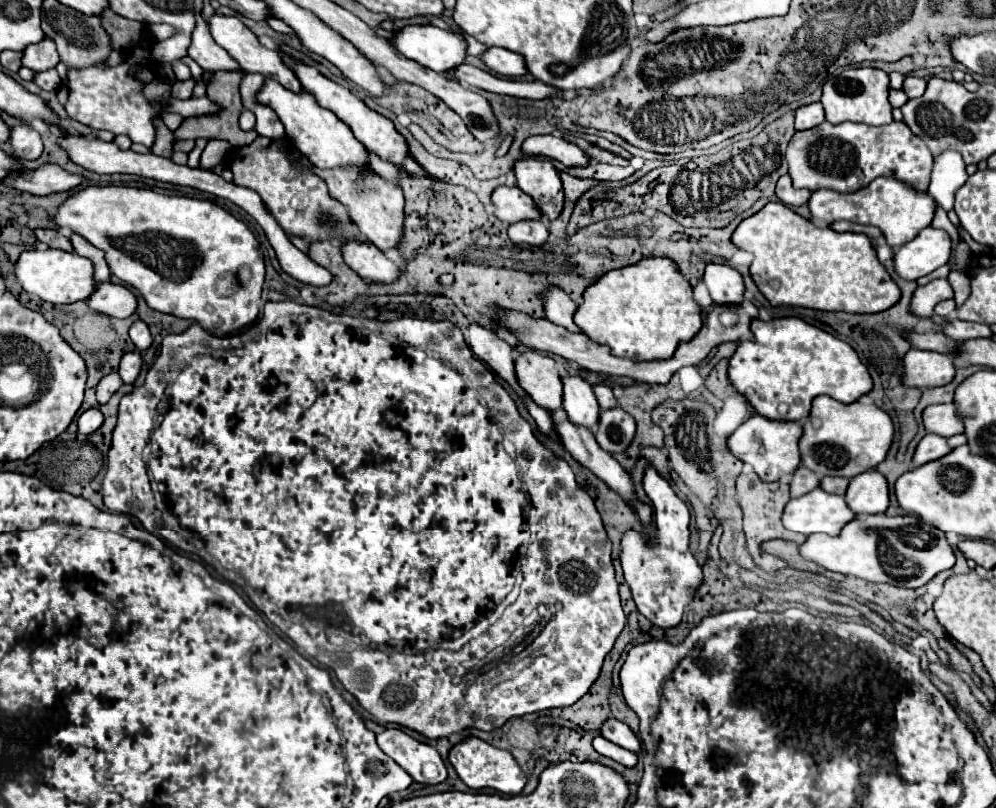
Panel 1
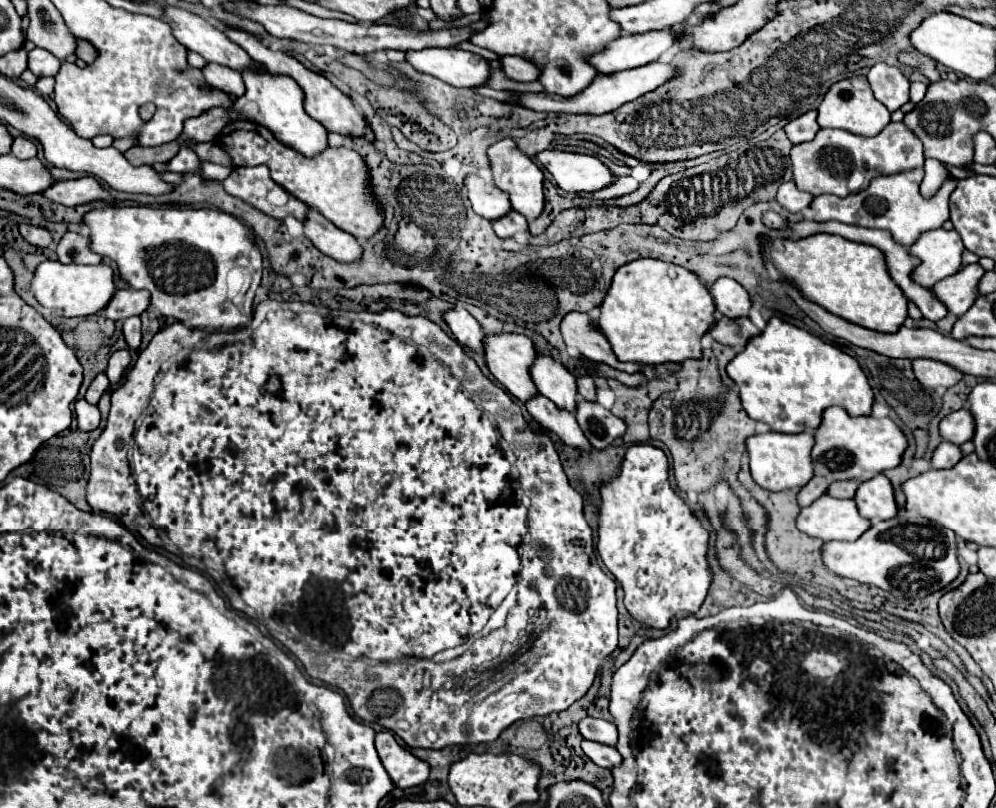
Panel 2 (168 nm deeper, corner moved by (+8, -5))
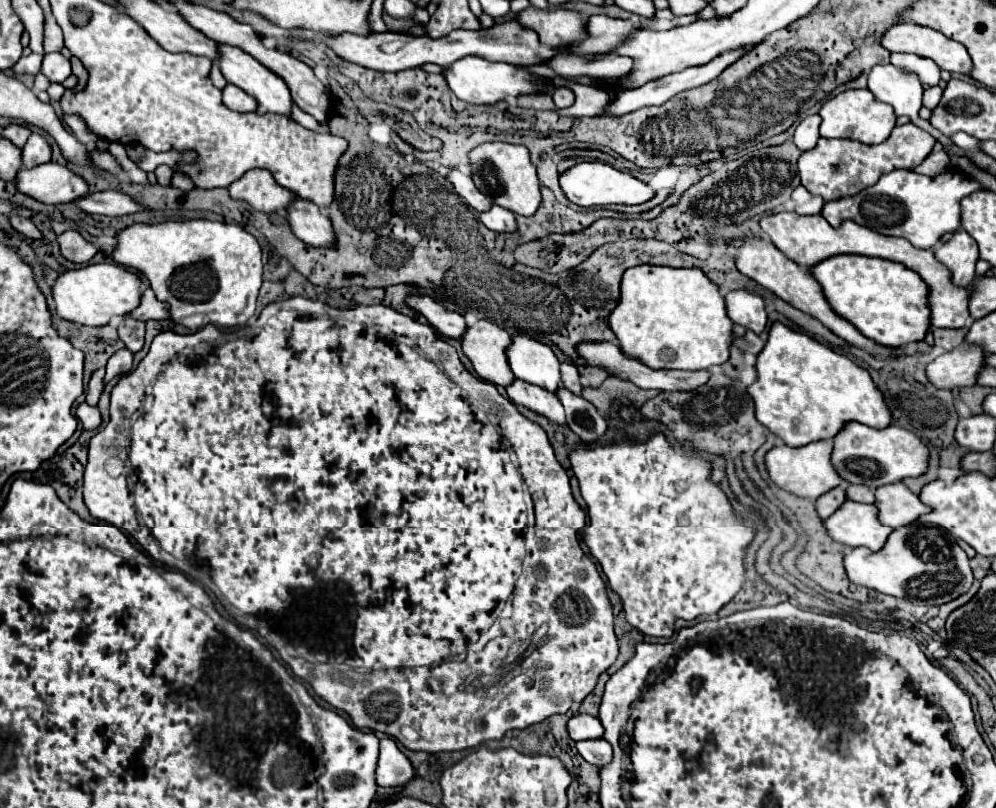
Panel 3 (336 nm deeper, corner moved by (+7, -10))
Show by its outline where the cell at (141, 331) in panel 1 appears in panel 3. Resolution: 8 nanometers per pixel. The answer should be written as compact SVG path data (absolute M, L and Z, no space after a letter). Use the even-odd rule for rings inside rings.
M126 316L118 326L118 336L130 352L138 352L144 346L144 322Z

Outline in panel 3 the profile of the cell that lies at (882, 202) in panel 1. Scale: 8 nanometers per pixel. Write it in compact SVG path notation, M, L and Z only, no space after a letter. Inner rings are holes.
M954 168L948 170L950 172L942 172L934 178L916 174L912 170L888 172L874 186L858 192L856 196L826 202L822 216L832 226L842 226L842 222L852 220L886 236L902 236L916 248L934 248L942 234L954 232L960 226L960 200L980 190L976 180Z

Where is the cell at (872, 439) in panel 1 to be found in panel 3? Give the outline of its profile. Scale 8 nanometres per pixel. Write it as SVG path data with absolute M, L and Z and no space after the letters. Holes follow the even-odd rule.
M850 422L832 438L834 448L832 448L832 466L836 466L836 472L840 478L844 478L844 484L864 484L872 486L872 490L898 482L908 476L920 476L926 472L928 466L928 448L922 444L918 436L912 432L898 428L898 426L886 426L882 430Z

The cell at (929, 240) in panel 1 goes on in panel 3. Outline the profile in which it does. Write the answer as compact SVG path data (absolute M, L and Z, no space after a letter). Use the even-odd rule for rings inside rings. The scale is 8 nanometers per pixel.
M964 230L954 232L948 242L942 242L940 248L934 250L934 254L952 270L952 282L956 282L956 286L968 286L976 276L974 264L978 260L978 246Z

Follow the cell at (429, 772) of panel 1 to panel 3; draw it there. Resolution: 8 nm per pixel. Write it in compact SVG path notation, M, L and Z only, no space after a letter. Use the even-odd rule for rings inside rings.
M392 738L380 740L380 758L376 768L376 782L384 788L396 788L404 786L410 780L414 780L414 768L410 760L398 750L396 742Z

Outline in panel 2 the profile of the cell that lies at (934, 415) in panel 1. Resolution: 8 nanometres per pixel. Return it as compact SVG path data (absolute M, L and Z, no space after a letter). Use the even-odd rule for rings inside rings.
M967 407L947 415L941 421L941 437L949 443L963 445L963 443L971 441L973 435L975 435L975 419Z

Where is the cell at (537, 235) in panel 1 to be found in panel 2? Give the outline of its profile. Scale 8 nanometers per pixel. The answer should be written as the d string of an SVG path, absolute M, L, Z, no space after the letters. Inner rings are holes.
M509 211L493 221L493 229L499 237L513 237L519 231L527 231L527 219L517 211Z

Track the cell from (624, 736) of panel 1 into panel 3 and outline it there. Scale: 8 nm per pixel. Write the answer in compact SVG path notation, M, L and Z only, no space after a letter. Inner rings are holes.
M578 714L572 716L568 722L568 734L572 740L596 740L604 736L604 726L598 718L590 714Z

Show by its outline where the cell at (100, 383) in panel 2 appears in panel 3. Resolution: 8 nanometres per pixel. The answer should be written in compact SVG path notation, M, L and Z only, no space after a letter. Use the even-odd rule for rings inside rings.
M100 368L100 370L96 370L92 374L90 384L88 384L88 392L86 392L86 402L92 404L92 406L96 406L102 390L104 390L104 368Z

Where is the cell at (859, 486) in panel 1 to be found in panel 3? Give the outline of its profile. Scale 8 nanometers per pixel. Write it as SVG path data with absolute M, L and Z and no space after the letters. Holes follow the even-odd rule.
M894 482L888 486L880 486L876 490L876 502L880 522L890 528L900 528L912 524L920 514L930 512L928 506L920 502L916 494L912 494L902 482Z

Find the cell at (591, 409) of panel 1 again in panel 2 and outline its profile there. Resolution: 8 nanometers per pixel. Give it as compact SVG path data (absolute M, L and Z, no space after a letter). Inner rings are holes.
M535 351L535 361L529 367L529 375L539 395L551 399L555 405L559 405L559 409L567 409L571 413L575 411L575 375L571 375L571 371L561 361L555 361L551 355Z

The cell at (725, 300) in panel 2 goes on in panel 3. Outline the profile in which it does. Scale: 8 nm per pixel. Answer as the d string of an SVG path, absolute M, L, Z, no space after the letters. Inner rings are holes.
M732 290L724 296L724 300L728 318L734 324L740 324L756 334L766 328L766 310L758 294L750 294L746 290Z

